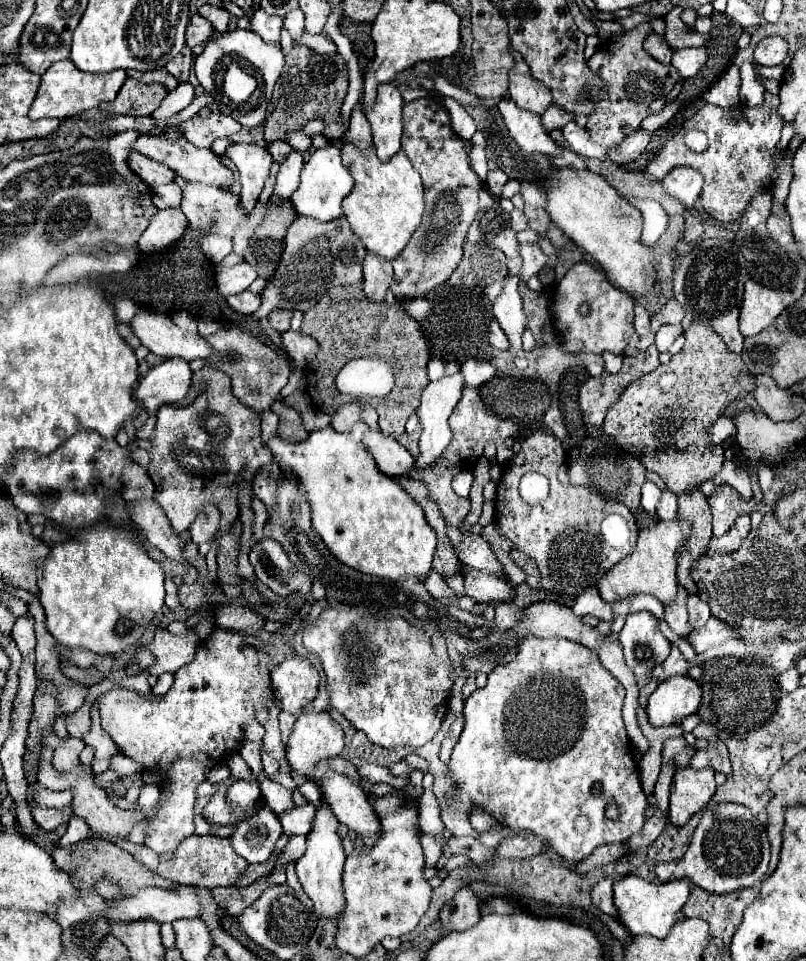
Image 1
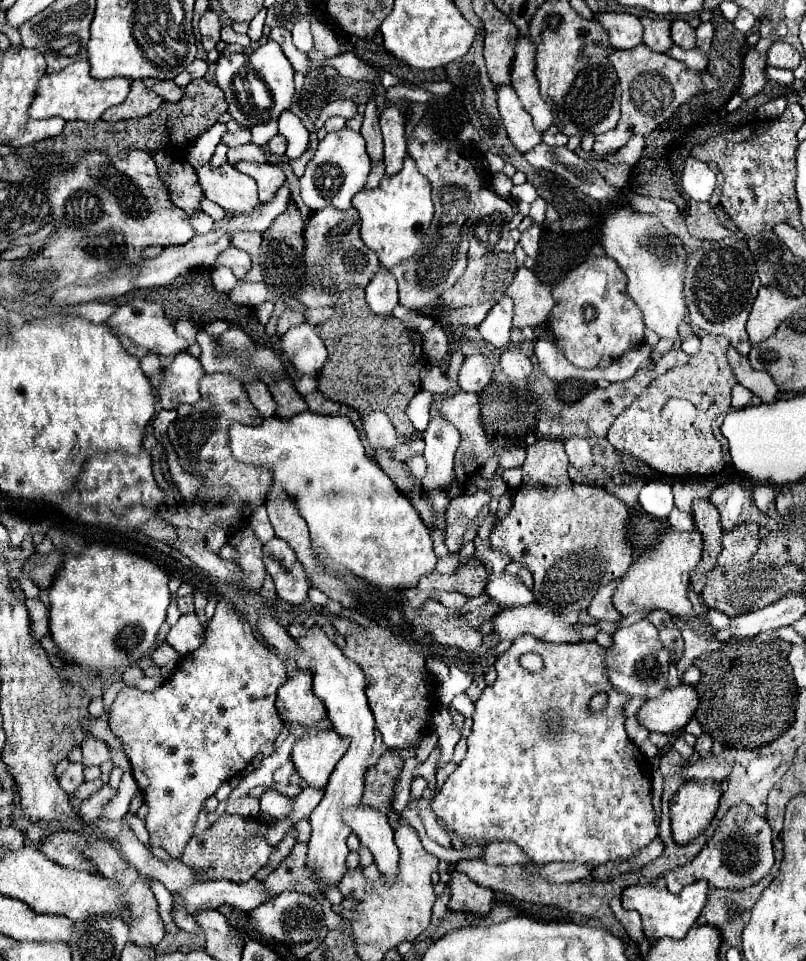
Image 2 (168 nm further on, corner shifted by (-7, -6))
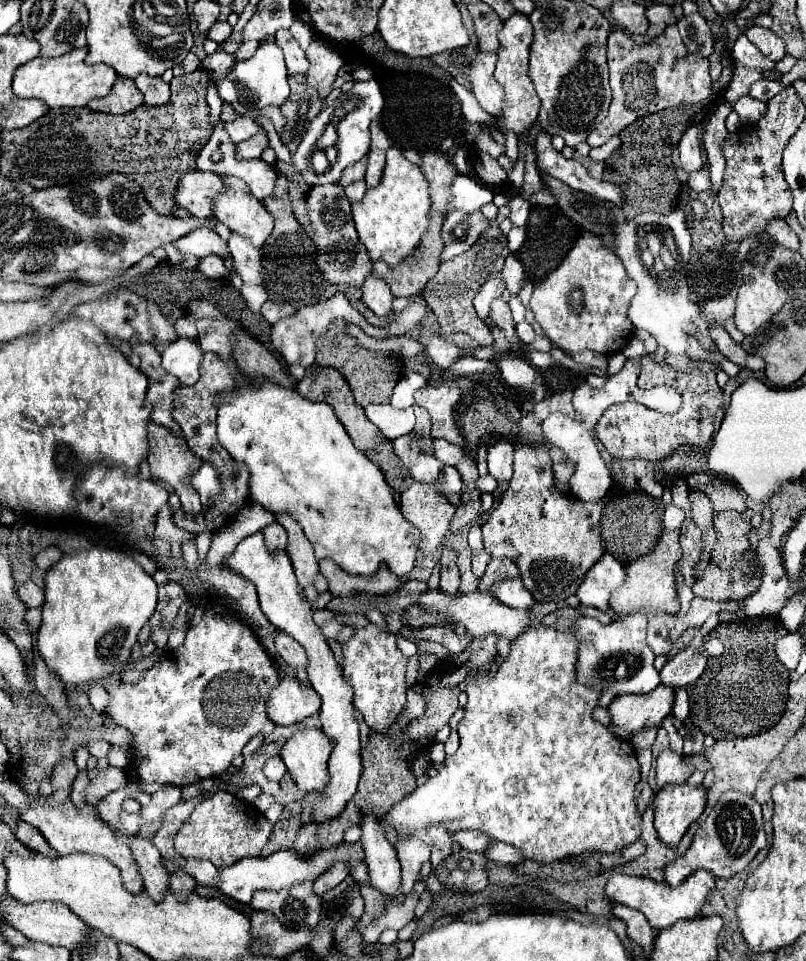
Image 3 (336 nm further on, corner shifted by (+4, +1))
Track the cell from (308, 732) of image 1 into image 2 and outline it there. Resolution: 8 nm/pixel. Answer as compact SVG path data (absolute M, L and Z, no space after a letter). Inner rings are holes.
M318 730L314 734L304 734L294 744L292 762L308 786L324 788L346 750L348 740L344 740L336 730Z

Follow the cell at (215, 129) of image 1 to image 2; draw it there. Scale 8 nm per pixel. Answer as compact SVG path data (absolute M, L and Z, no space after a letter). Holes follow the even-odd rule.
M240 128L236 132L226 132L222 136L222 144L234 148L234 146L242 146L242 144L248 144L250 142L250 130L248 128Z

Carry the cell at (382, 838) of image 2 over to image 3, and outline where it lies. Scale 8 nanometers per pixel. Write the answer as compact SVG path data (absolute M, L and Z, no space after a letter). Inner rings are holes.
M363 817L361 829L361 843L365 847L371 885L385 895L393 895L401 887L401 863L397 861L397 853L381 831L377 819Z

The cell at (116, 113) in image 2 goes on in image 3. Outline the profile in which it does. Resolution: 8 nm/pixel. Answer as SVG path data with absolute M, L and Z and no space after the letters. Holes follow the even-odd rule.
M119 77L109 95L89 101L87 107L101 113L129 113L139 105L143 105L143 93L131 79Z

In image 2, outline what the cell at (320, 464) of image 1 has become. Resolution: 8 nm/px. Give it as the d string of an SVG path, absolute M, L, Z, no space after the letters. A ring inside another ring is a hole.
M308 410L290 420L268 418L262 426L232 424L230 448L236 460L264 464L274 470L274 480L280 482L288 496L296 500L300 516L310 528L310 538L322 548L322 556L348 568L354 576L360 576L380 588L404 590L416 588L418 580L436 568L436 554L428 526L380 466L366 456L360 434L346 416L316 416Z

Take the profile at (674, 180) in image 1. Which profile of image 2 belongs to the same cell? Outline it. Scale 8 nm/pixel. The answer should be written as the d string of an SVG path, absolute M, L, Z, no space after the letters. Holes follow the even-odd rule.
M688 158L682 172L682 192L696 202L708 202L716 188L716 176L708 164Z

